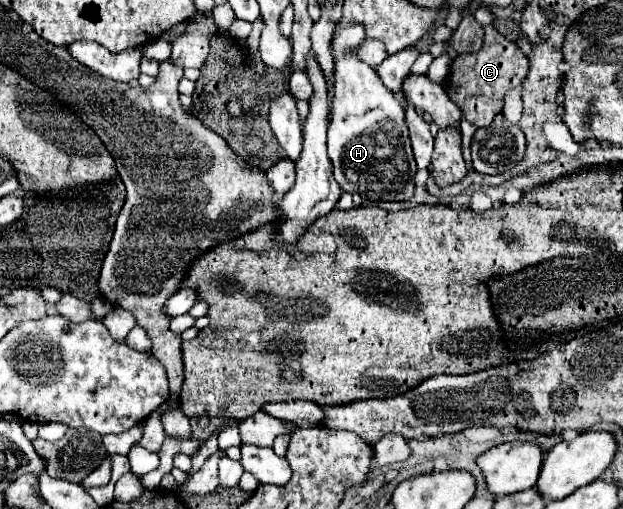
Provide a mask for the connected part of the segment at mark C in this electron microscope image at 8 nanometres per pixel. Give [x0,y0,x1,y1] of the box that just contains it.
[448,26,528,126]

